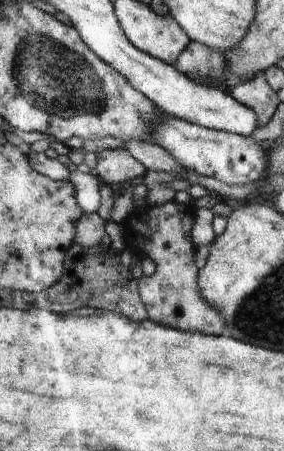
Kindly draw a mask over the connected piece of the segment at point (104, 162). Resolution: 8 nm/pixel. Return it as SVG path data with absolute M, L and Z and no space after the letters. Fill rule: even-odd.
M109 149L97 152L97 164L94 174L101 183L113 183L140 180L145 174L145 166L135 159L126 149Z

